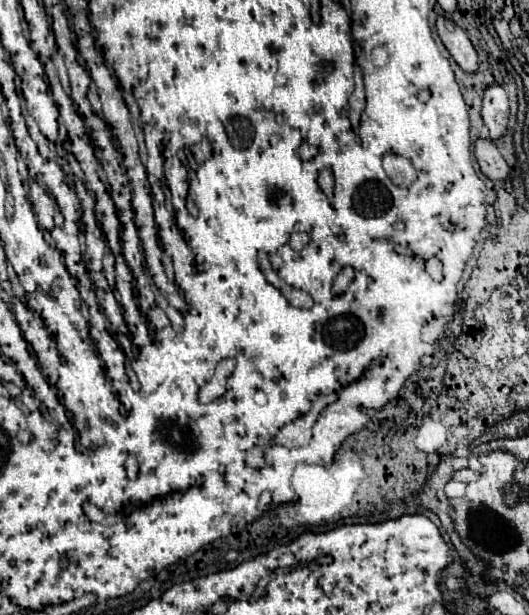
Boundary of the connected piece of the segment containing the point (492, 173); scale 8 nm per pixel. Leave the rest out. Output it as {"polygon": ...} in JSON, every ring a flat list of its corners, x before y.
{"polygon":[[479,138,475,142,475,158,479,162,479,168,481,172,493,180,493,182,501,182,509,176,509,166,507,162,503,160,501,152,497,150,495,142,489,140,489,138]]}

